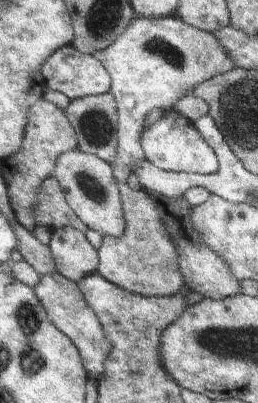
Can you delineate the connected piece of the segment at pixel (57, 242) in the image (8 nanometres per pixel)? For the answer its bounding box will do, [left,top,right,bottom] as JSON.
[48,227,98,282]

